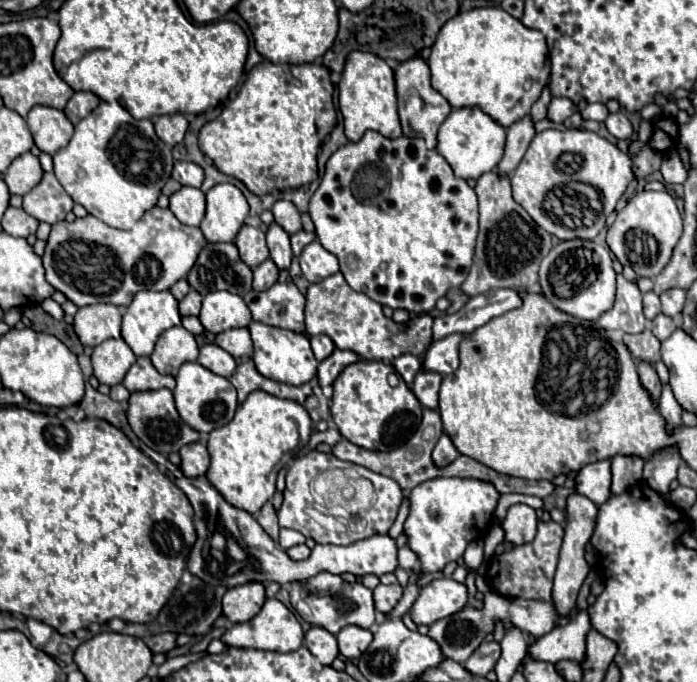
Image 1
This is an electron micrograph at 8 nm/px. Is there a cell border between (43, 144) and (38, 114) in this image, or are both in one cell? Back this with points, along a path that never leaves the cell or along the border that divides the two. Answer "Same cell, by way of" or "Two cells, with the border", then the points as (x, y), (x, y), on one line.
Same cell, by way of (45, 122)

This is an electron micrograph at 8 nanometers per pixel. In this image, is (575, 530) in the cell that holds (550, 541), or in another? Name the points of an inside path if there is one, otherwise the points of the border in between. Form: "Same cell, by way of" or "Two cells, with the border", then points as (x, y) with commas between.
Two cells, with the border (551, 601), (553, 579), (557, 570), (560, 550), (563, 544), (565, 534), (564, 524)

